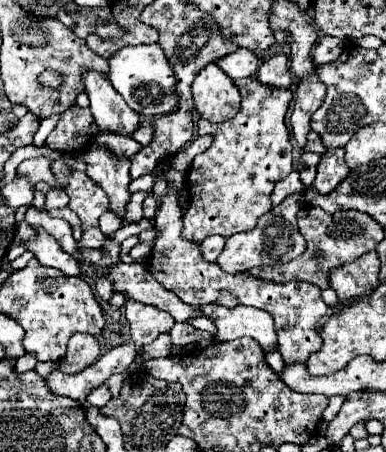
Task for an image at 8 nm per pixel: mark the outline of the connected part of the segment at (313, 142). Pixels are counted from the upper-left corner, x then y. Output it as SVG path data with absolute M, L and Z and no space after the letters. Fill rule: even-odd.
M311 131L309 133L309 137L307 137L307 151L313 151L313 153L325 153L327 149L325 149L325 145L323 145L323 141L321 141L321 137L315 133L315 131Z

